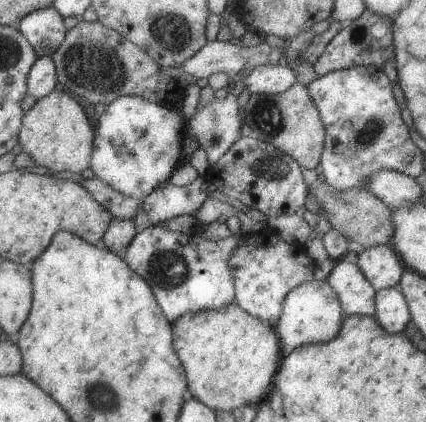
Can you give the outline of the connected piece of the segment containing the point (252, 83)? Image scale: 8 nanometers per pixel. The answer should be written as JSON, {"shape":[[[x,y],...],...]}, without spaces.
{"shape":[[[259,65],[245,77],[245,88],[252,95],[284,93],[296,83],[297,73],[290,66]]]}

